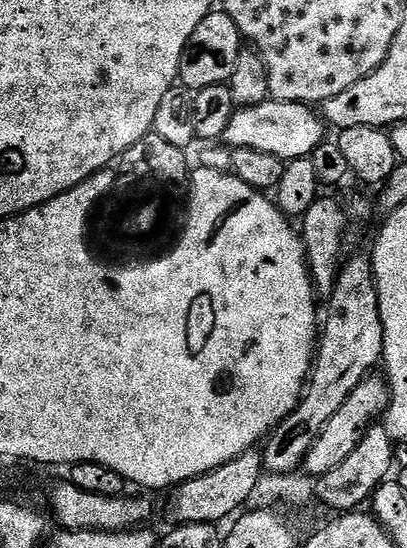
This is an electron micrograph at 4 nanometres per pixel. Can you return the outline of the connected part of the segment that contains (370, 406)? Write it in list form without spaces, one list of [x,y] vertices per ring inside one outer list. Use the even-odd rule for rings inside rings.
[[[375,377],[363,378],[361,384],[357,384],[357,388],[353,388],[353,396],[349,396],[349,400],[345,400],[345,404],[341,404],[341,408],[337,408],[333,420],[329,420],[329,424],[325,424],[321,436],[307,453],[307,458],[302,464],[304,471],[308,470],[309,473],[315,474],[314,476],[321,476],[325,472],[333,472],[333,468],[345,464],[345,460],[349,460],[353,448],[357,448],[357,444],[361,444],[361,440],[370,432],[372,426],[376,425],[387,413],[387,406],[391,402],[391,388],[387,385],[386,377]]]

